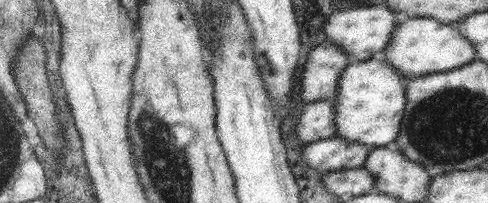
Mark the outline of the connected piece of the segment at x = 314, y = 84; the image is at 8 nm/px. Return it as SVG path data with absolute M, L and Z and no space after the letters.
M327 41L310 51L299 75L301 100L307 104L333 99L339 74L350 61L340 47Z

